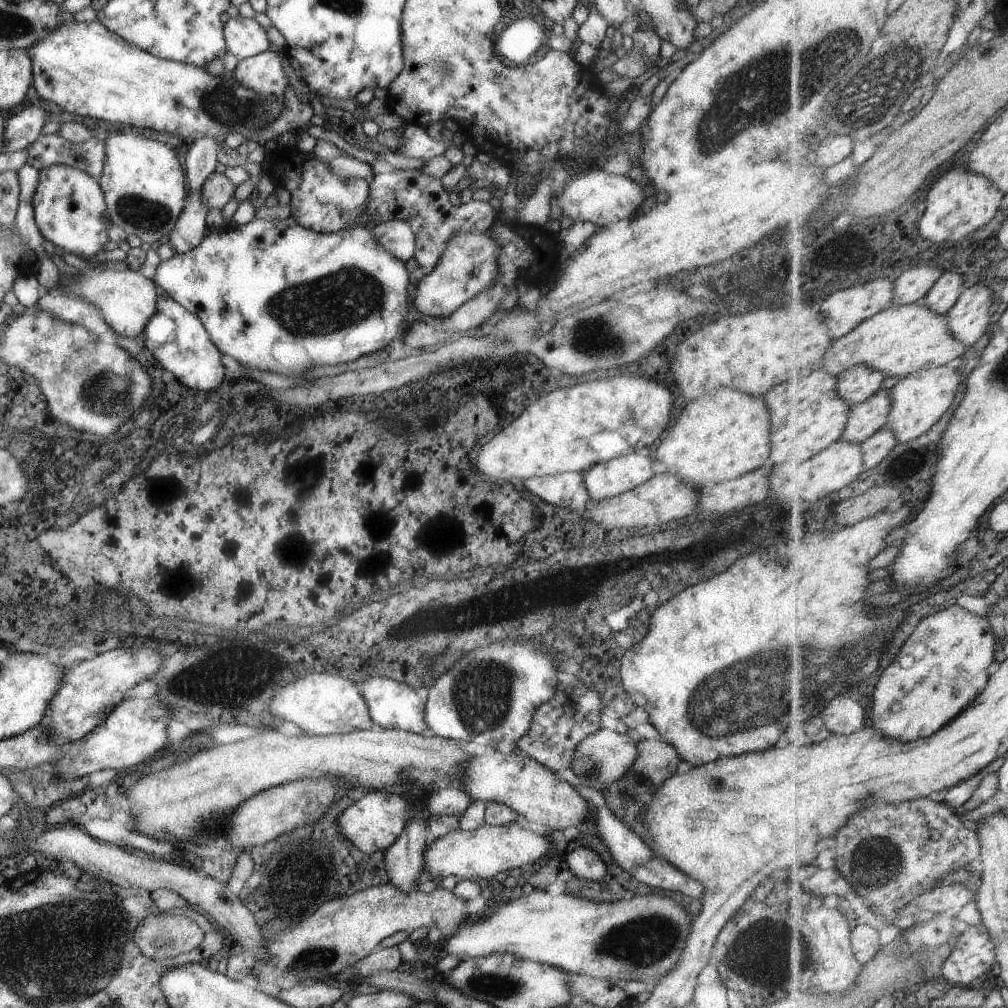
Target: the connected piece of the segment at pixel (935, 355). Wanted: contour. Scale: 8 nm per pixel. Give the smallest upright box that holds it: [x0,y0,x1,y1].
[823,299,969,378]

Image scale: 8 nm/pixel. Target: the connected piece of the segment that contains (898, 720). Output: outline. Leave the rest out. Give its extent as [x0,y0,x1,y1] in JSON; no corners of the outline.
[871,605,997,741]

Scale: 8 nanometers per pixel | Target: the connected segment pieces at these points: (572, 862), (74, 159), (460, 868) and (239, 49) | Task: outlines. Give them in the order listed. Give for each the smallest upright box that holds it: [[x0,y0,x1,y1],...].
[[563,847,605,881],[26,133,104,179],[424,821,549,881],[223,18,269,59]]

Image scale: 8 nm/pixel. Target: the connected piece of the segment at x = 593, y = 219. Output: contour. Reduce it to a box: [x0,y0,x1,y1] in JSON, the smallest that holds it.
[553,169,643,227]

